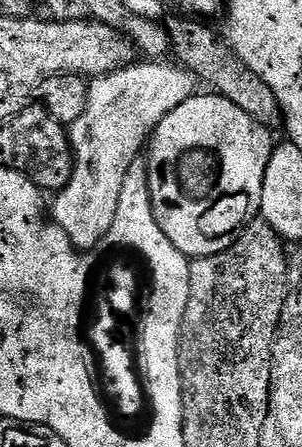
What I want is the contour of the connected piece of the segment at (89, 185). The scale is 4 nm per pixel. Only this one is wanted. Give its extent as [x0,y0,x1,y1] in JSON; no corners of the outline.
[53,61,200,249]

